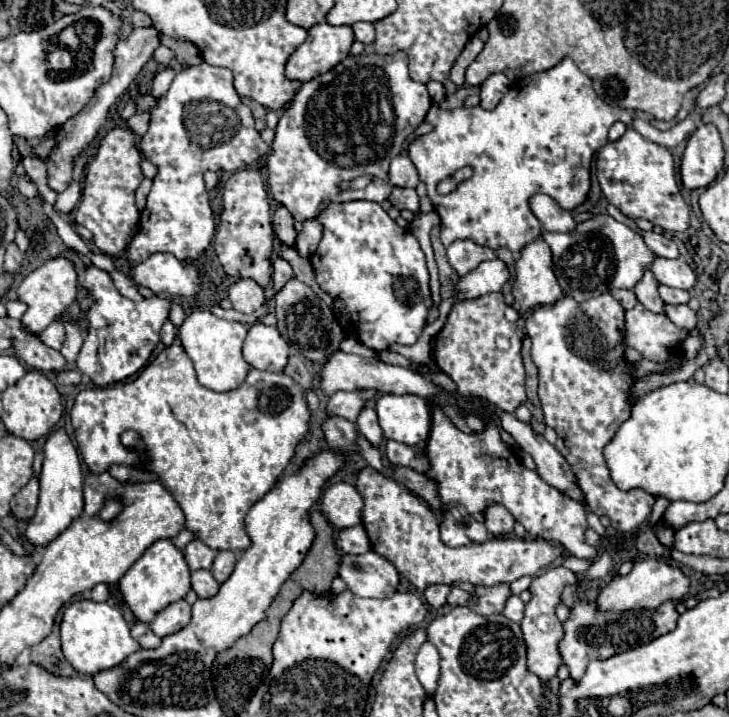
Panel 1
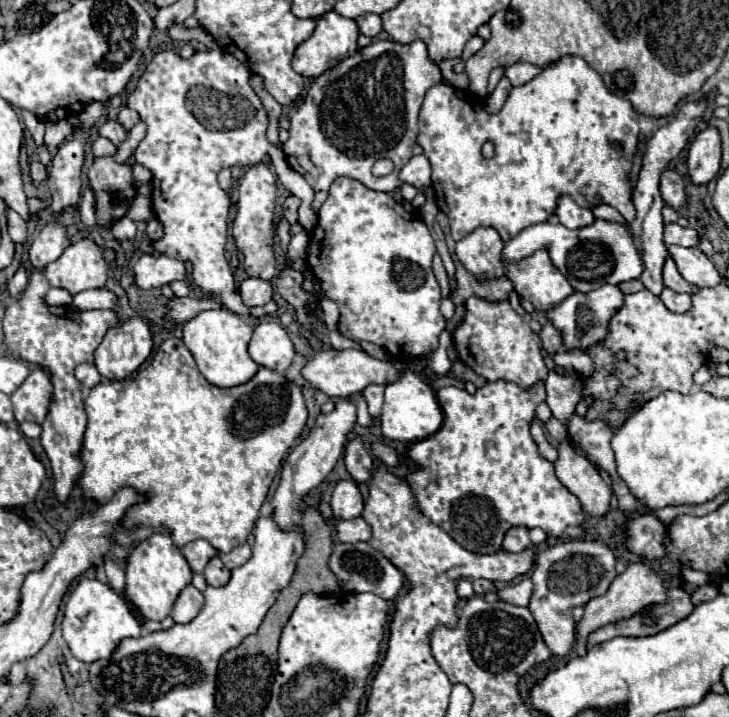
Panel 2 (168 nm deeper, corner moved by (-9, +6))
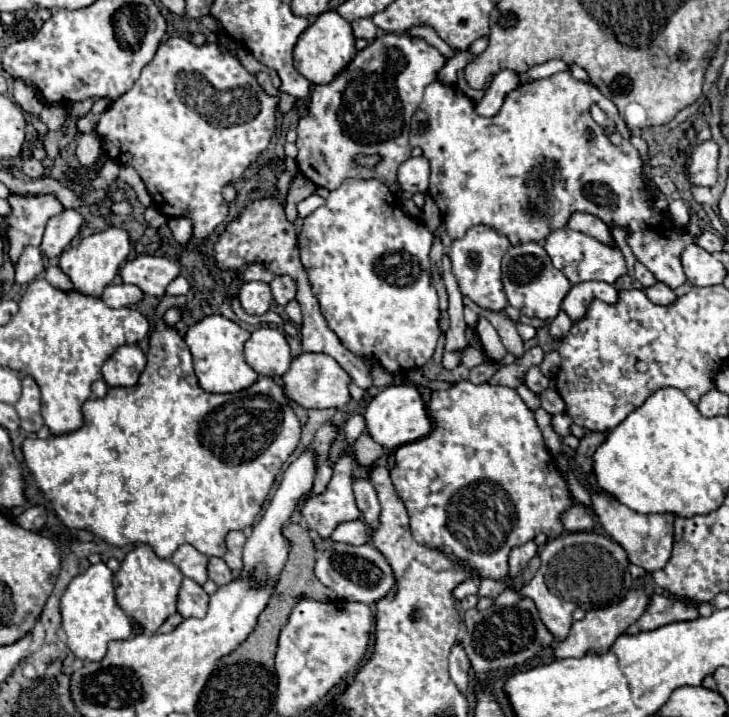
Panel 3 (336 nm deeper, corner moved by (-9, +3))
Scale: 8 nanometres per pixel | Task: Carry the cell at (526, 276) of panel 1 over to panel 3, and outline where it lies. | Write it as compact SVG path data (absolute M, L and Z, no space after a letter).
M522 243L510 247L502 259L502 283L512 307L526 317L538 317L544 321L554 319L560 313L562 299L572 287L564 273L552 265L542 243Z

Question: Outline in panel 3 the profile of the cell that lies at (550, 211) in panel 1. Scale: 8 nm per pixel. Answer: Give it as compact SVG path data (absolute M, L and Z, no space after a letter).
M574 213L574 215L570 217L568 227L574 229L574 231L586 233L586 235L598 239L600 243L606 243L606 245L614 245L614 243L616 243L614 237L612 237L612 233L610 233L610 227L608 227L602 219L594 217L594 215L590 215L590 213Z

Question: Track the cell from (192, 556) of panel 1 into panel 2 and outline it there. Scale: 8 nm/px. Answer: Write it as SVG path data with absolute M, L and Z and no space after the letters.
M194 540L194 542L188 542L188 544L182 548L182 554L184 554L184 558L188 560L192 572L202 572L204 566L206 566L214 556L218 556L218 550L216 550L208 540Z

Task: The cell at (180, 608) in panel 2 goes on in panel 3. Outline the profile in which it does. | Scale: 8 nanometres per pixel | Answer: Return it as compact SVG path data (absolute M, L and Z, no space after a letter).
M184 579L180 593L178 593L178 613L188 619L188 617L204 617L208 611L208 593L194 583L192 579Z

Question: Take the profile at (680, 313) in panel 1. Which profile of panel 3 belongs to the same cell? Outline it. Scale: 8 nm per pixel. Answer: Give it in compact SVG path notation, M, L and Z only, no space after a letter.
M656 283L656 285L652 285L652 287L646 287L644 293L646 293L646 297L652 299L656 305L674 303L674 299L676 299L676 293L674 293L668 285L664 285L664 283Z

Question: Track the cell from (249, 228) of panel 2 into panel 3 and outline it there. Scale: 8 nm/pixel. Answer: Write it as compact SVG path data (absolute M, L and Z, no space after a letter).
M254 263L254 265L248 265L246 271L244 271L244 281L264 281L264 283L270 283L274 279L274 273L270 273L264 265L260 263Z

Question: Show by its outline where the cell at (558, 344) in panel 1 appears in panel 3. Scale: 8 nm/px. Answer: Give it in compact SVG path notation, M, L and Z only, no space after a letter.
M602 281L578 283L578 285L572 285L568 295L564 297L562 309L570 315L572 321L578 321L594 299L602 299L604 303L616 303L618 291L610 283L602 283Z

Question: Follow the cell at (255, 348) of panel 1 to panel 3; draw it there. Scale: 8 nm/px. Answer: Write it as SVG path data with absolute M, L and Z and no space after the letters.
M260 327L244 345L246 363L262 377L280 377L292 363L290 347L278 329Z

